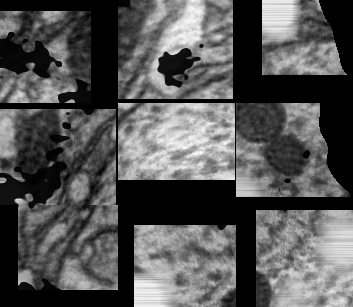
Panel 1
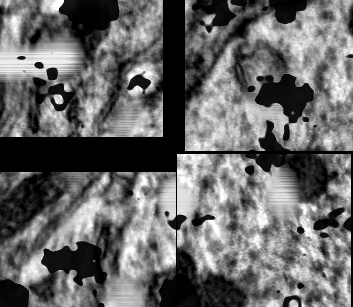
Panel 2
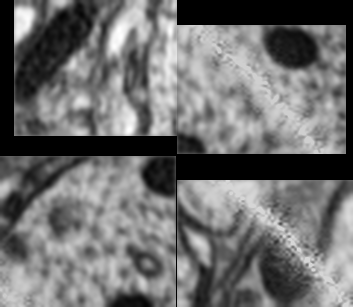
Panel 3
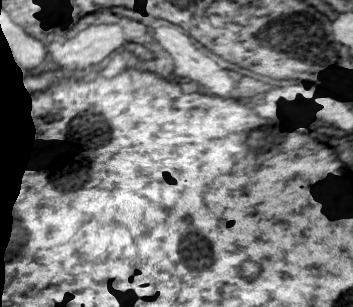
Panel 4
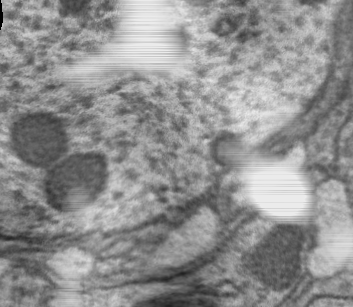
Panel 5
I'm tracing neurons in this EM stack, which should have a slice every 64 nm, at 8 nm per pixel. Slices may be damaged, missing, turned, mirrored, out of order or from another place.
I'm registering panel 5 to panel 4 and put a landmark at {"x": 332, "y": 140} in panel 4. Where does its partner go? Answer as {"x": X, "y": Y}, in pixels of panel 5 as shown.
{"x": 288, "y": 135}

